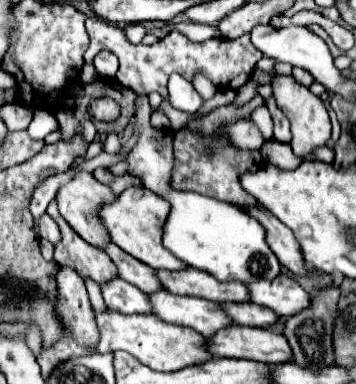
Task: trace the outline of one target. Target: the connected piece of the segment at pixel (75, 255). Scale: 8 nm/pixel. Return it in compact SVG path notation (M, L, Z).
M50 202L48 214L56 220L62 232L62 240L56 244L54 260L60 266L74 268L82 278L90 278L96 284L104 286L104 282L110 282L112 278L118 278L118 270L114 262L108 258L104 250L98 250L96 246L84 242L70 226L60 218L60 212L56 210L56 202Z

